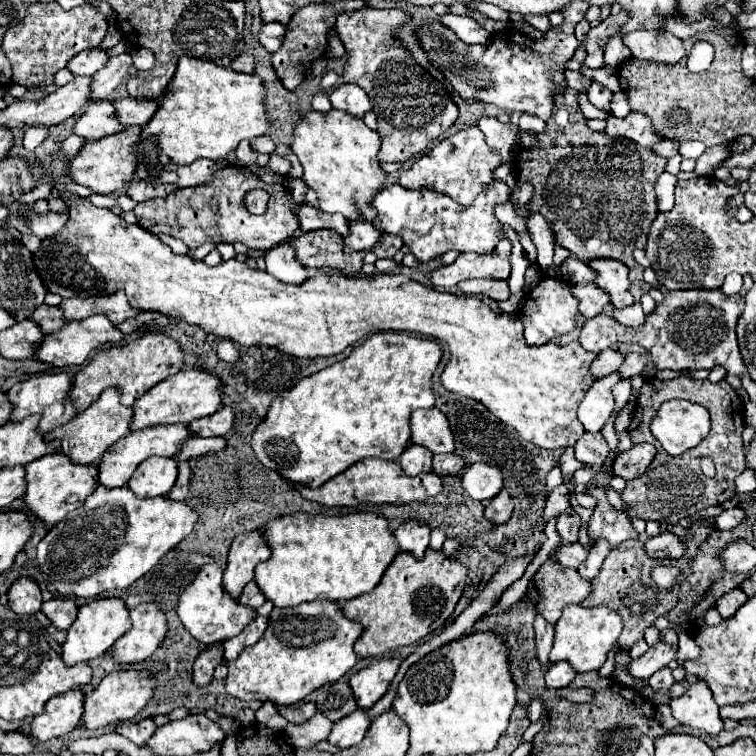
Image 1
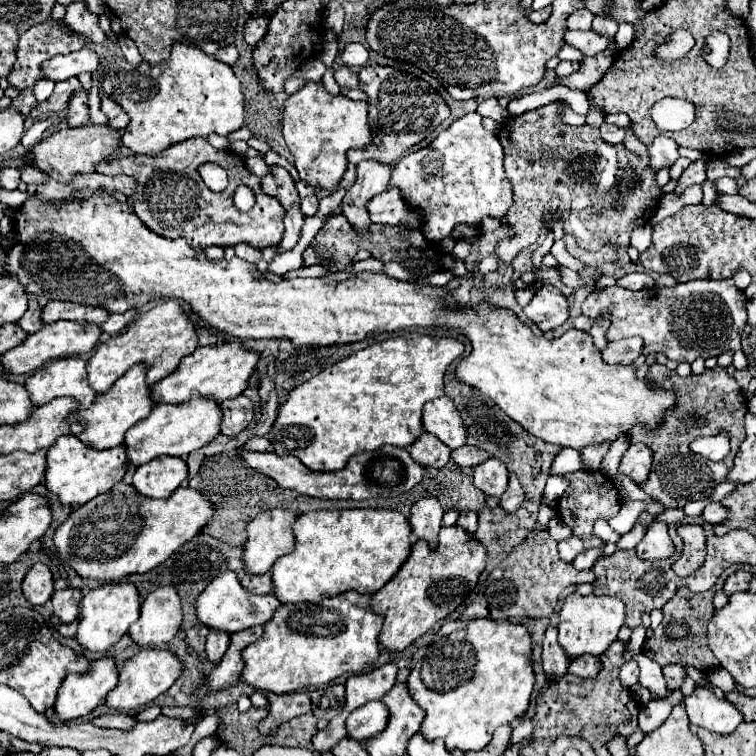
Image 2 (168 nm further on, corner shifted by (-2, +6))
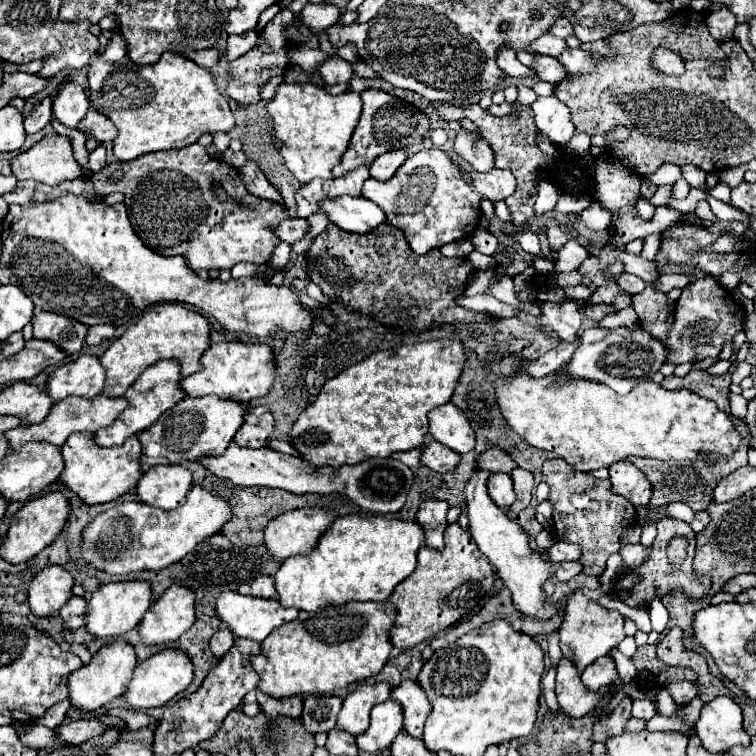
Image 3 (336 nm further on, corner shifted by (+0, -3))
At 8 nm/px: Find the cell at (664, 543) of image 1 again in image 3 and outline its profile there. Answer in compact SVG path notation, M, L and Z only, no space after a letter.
M637 543L637 545L623 545L623 547L619 549L619 553L621 553L621 557L623 557L625 567L627 567L627 569L635 569L637 565L641 565L641 563L645 561L645 557L647 557L647 547L641 545L641 543Z

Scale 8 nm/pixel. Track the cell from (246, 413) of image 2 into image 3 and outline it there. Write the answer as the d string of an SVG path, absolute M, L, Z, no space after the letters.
M249 407L243 415L243 425L233 441L241 447L265 447L273 431L273 417L267 407Z

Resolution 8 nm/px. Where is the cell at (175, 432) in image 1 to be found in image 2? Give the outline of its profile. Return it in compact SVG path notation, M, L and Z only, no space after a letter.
M193 396L191 402L183 402L183 404L157 404L145 420L137 422L125 434L129 462L141 466L163 454L181 456L181 458L189 456L193 450L207 446L221 432L219 430L221 418L223 418L221 404L211 398Z

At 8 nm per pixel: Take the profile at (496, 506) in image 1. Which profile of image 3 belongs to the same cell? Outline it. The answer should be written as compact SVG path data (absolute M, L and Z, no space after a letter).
M513 469L511 471L511 477L513 477L513 483L515 483L515 503L511 505L511 511L517 513L517 511L523 511L529 501L531 501L531 495L533 495L533 475L525 469Z

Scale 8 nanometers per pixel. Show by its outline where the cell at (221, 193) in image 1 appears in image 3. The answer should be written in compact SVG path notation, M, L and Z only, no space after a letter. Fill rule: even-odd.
M199 143L187 145L179 151L157 151L155 155L141 155L133 161L111 163L101 171L91 173L89 179L101 195L113 191L125 195L129 221L147 247L169 257L183 255L189 267L197 273L231 269L241 261L257 265L267 263L275 247L281 243L273 233L273 227L289 219L289 211L283 205L249 195L239 171L221 159L209 157L207 149ZM115 171L123 173L119 181L111 179L111 173ZM213 181L219 181L225 187L229 201L221 203L213 195Z

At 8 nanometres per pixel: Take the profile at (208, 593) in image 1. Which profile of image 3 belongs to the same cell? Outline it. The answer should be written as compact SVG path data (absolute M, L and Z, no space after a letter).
M223 591L215 601L215 615L235 633L235 637L261 643L273 629L293 621L297 611L283 609L275 599L245 597L237 591Z

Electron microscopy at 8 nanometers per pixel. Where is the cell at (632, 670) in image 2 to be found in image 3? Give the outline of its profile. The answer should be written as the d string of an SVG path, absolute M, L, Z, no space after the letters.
M625 695L609 717L603 717L595 723L593 741L607 741L615 735L621 735L625 731L625 723L627 723L629 715L631 715L631 697Z

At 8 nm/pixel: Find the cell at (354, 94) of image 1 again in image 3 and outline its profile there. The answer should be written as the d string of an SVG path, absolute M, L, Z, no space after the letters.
M333 55L333 57L323 61L323 65L319 67L319 73L329 85L333 85L333 83L349 83L351 75L353 75L353 67L351 67L351 63L347 63L341 57Z

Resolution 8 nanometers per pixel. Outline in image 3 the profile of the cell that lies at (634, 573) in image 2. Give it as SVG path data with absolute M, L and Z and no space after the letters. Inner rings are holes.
M663 519L657 523L657 537L653 541L653 549L651 549L651 557L637 569L633 571L627 571L621 575L621 579L615 583L615 591L617 591L617 597L629 605L629 607L647 607L647 603L651 603L655 599L655 595L663 597L667 595L669 591L681 591L681 581L683 581L683 575L685 571L695 571L693 569L693 557L695 557L695 533L691 529L689 523L683 523L683 521L677 521L677 519ZM675 535L683 535L689 542L689 553L685 559L685 565L675 571L669 563L667 563L667 545L669 545L669 539L675 537Z

